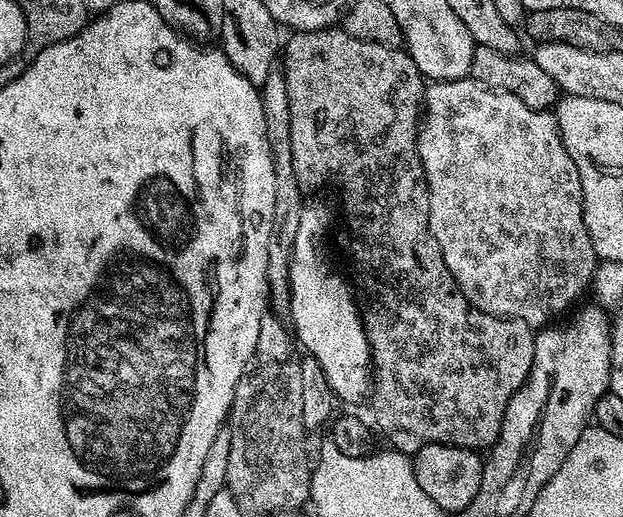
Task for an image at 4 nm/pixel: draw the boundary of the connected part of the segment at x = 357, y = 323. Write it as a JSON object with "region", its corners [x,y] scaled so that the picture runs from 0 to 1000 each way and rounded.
{"region":[[[491,393],[488,402],[475,412],[477,443],[470,449],[470,505],[464,511],[464,611],[474,658],[485,675],[490,673],[498,691],[510,696],[518,723],[530,743],[539,772],[560,781],[573,781],[591,768],[596,758],[596,714],[599,687],[592,675],[592,656],[586,644],[586,623],[581,598],[563,590],[560,567],[547,542],[530,526],[528,511],[517,501],[517,449],[522,441],[522,420],[531,412],[530,398],[522,395]]]}

